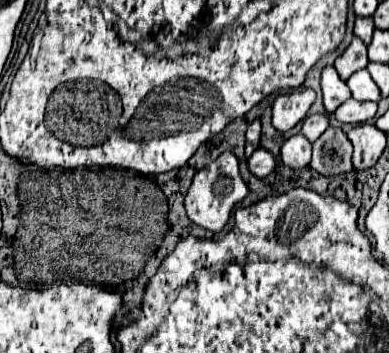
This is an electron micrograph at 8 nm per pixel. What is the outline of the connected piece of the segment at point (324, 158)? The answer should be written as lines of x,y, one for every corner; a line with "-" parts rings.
328,128
314,142
310,166
322,176
338,176
354,170
352,142
342,128

